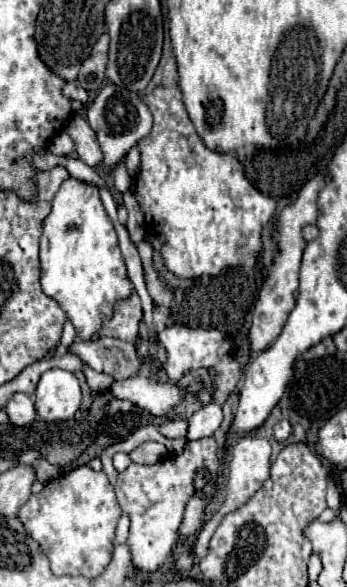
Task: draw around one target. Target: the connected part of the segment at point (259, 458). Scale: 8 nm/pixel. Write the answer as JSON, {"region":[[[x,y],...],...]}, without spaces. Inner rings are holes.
{"region":[[[245,434],[245,436],[239,436],[233,444],[233,450],[231,450],[231,458],[229,458],[229,494],[227,494],[227,500],[225,504],[213,514],[211,522],[207,522],[197,538],[197,544],[195,544],[195,556],[197,558],[203,558],[203,554],[207,554],[207,546],[209,546],[209,540],[211,540],[211,534],[215,532],[215,528],[219,526],[219,522],[223,520],[225,514],[237,510],[241,504],[245,504],[259,488],[261,484],[267,480],[269,476],[269,458],[271,458],[271,444],[267,442],[267,438],[263,436],[251,436],[251,434]]]}

